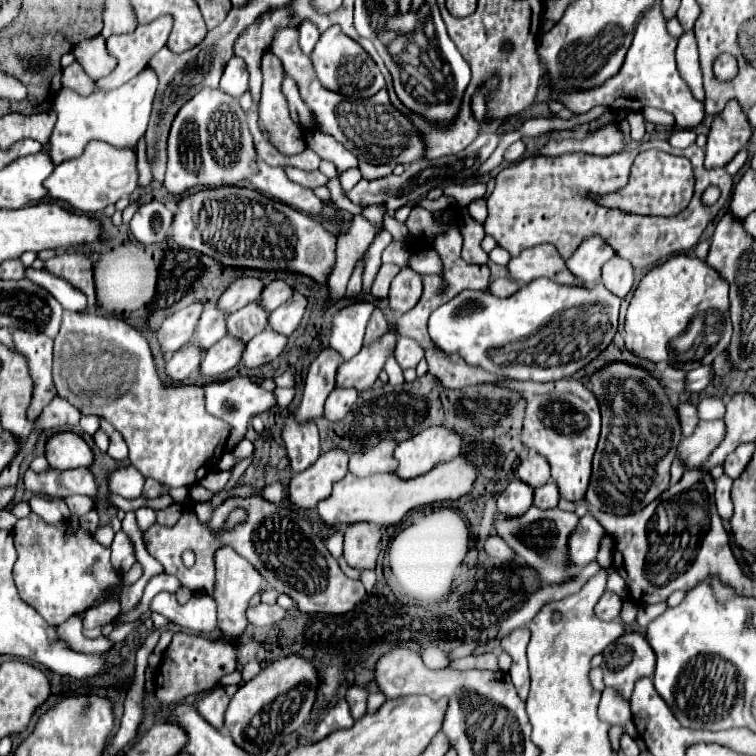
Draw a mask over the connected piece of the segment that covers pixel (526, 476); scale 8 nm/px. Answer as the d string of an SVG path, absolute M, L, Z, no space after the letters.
M530 454L516 470L516 476L528 484L530 488L538 488L542 484L546 484L550 480L550 466L546 464L546 460L542 460L542 456L538 454Z

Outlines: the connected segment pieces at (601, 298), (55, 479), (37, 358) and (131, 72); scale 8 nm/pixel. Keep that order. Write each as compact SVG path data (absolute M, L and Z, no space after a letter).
M546 278L524 284L514 296L496 298L488 292L466 290L450 302L442 304L430 316L430 338L444 352L462 356L468 364L484 368L494 374L510 376L516 380L550 382L568 378L586 364L590 364L614 338L618 330L620 298L608 292L600 282L594 286L564 286Z
M90 468L48 470L42 474L26 470L24 484L26 484L26 490L32 494L46 494L46 496L56 496L56 498L82 494L94 500L94 510L98 506L98 482Z
M26 330L14 332L14 344L18 354L22 354L28 362L28 372L34 384L32 400L26 416L34 420L57 395L52 382L52 338L42 334L32 334Z
M170 16L158 18L146 26L138 26L130 34L110 36L106 46L112 56L118 58L116 70L98 80L98 90L102 88L118 88L130 78L134 78L142 68L148 66L150 58L166 44L166 36L170 34Z

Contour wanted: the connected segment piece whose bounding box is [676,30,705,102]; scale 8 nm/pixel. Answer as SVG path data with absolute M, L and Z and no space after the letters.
M686 30L680 40L678 40L678 48L676 48L676 62L678 62L678 70L684 76L686 84L690 86L694 98L698 98L703 102L705 92L703 88L702 70L698 64L698 46L696 46L696 36L694 30Z

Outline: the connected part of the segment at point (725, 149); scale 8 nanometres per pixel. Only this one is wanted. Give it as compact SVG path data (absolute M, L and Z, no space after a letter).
M730 100L726 108L716 114L708 133L706 144L706 168L726 166L750 140L752 126L746 112L736 100Z

